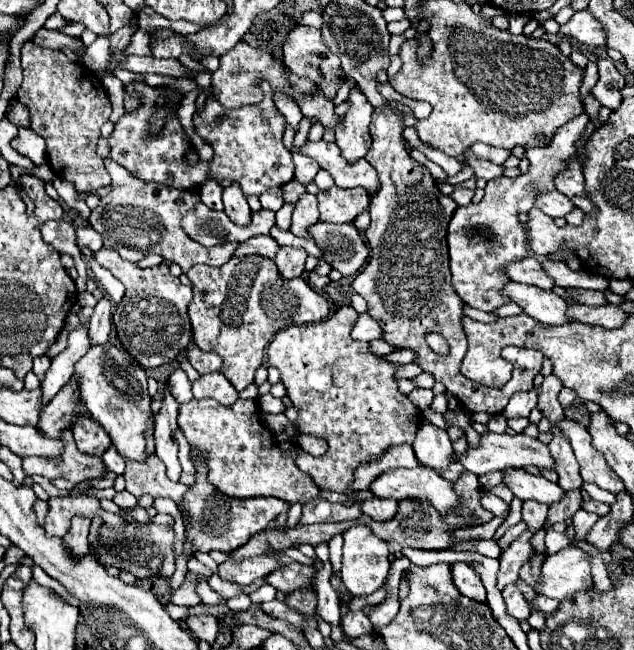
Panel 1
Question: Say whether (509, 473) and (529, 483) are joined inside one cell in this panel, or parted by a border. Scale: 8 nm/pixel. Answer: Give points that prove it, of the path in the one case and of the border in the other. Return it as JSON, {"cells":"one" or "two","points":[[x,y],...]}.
{"cells":"one","points":[[519,479]]}

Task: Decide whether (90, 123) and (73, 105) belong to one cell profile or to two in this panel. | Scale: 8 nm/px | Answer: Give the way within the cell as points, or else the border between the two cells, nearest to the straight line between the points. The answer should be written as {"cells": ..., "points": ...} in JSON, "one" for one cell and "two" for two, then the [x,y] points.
{"cells":"one","points":[[78,116]]}

